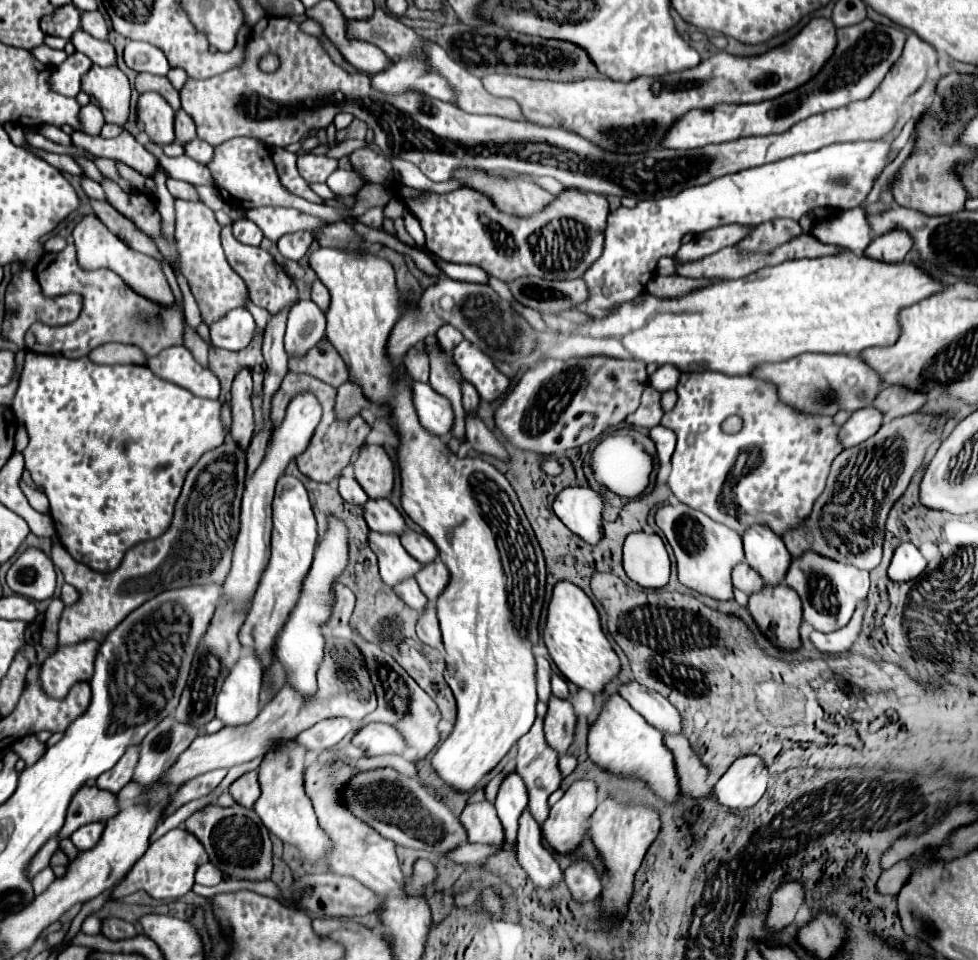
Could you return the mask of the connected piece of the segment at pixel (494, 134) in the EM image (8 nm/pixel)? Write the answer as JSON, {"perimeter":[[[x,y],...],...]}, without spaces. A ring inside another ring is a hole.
{"perimeter":[[[267,15],[253,27],[243,63],[211,79],[189,79],[181,89],[181,107],[193,117],[197,137],[213,147],[233,137],[255,137],[267,141],[271,147],[285,147],[301,141],[313,129],[327,129],[333,123],[333,117],[345,111],[367,123],[373,131],[373,141],[383,155],[417,165],[421,173],[435,183],[447,181],[457,167],[481,167],[487,171],[513,171],[533,177],[547,175],[581,191],[635,197],[641,201],[677,195],[681,189],[705,185],[711,179],[799,153],[811,153],[831,143],[879,139],[893,129],[899,107],[923,85],[929,67],[935,63],[935,49],[911,33],[903,55],[869,99],[813,115],[779,135],[743,137],[689,151],[653,149],[625,155],[611,153],[565,129],[539,127],[495,115],[471,115],[457,105],[443,103],[419,91],[397,95],[381,93],[371,87],[369,79],[357,79],[357,73],[351,75],[339,69],[321,49],[319,39],[305,35],[297,23]],[[265,51],[273,51],[281,59],[281,67],[271,75],[259,69],[259,59]]]}

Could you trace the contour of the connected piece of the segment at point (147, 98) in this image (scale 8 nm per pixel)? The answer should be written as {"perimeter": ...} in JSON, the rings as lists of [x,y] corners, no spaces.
{"perimeter":[[[143,93],[137,101],[137,119],[143,123],[143,131],[157,145],[169,145],[175,141],[173,119],[175,111],[159,93]]]}

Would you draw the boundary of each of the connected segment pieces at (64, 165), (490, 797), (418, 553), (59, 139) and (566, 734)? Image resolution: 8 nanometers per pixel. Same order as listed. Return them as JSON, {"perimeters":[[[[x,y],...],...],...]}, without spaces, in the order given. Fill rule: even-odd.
{"perimeters":[[[[37,151],[49,165],[53,165],[55,169],[63,171],[63,173],[71,173],[71,175],[81,175],[83,169],[79,167],[79,163],[69,157],[69,155],[55,155],[55,153],[47,153],[47,151]]],[[[503,773],[495,775],[495,777],[493,777],[493,781],[489,781],[489,785],[485,787],[485,799],[487,799],[487,801],[495,803],[495,797],[497,797],[497,789],[499,789],[501,781],[503,781]]],[[[407,529],[407,531],[401,533],[401,545],[405,547],[405,551],[409,555],[413,555],[423,565],[435,561],[437,555],[439,555],[435,543],[427,535],[419,535],[413,529]]],[[[41,125],[41,129],[39,129],[39,133],[41,135],[45,135],[47,139],[51,139],[51,141],[55,141],[55,143],[63,143],[63,145],[71,145],[71,137],[69,135],[65,135],[59,127],[53,127],[53,125]]],[[[549,697],[549,711],[545,715],[545,739],[547,745],[553,747],[557,753],[565,753],[573,741],[575,729],[575,711],[567,699]]]]}

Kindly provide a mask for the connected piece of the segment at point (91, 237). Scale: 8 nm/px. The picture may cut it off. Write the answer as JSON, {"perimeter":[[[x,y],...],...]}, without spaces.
{"perimeter":[[[87,215],[83,217],[75,231],[73,231],[73,239],[75,239],[75,247],[77,247],[77,263],[81,269],[85,271],[93,271],[93,269],[111,269],[115,271],[133,291],[137,291],[141,297],[149,297],[149,301],[159,303],[163,307],[171,307],[173,305],[173,293],[169,289],[169,283],[161,271],[161,265],[143,253],[133,251],[131,247],[127,247],[119,237],[115,237],[97,217]]]}

